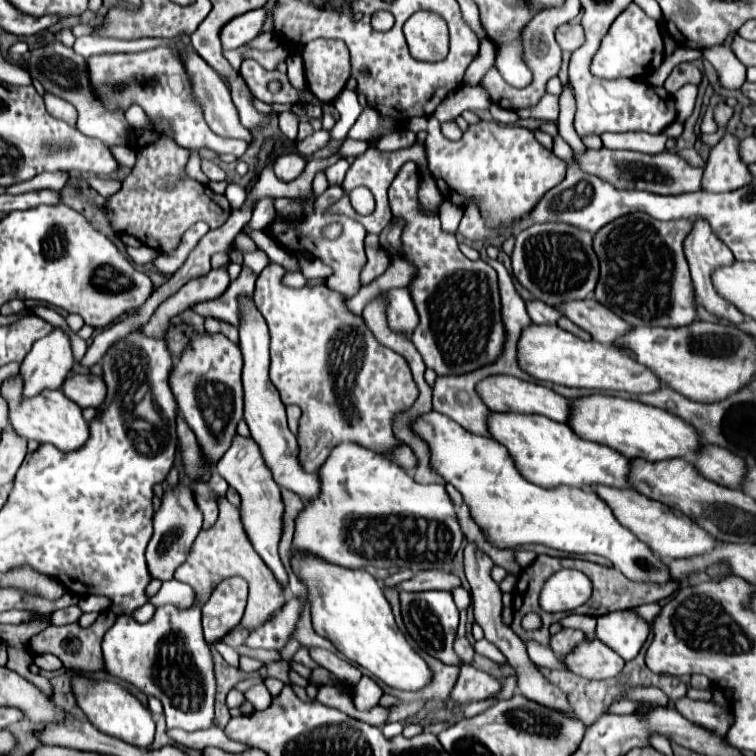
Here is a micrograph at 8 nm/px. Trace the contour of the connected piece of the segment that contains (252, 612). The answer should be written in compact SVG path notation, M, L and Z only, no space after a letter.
M221 498L217 522L211 528L199 532L187 560L175 570L175 580L189 584L197 592L197 596L203 602L207 602L207 598L211 596L215 586L223 578L229 578L229 576L243 576L249 582L249 602L245 608L245 616L241 620L243 626L257 628L259 624L263 624L267 614L271 614L275 608L283 606L283 602L285 602L283 590L279 588L279 584L275 584L271 570L263 564L263 560L259 560L257 552L253 550L253 546L243 530L243 524L241 524L239 508L233 506L227 498Z

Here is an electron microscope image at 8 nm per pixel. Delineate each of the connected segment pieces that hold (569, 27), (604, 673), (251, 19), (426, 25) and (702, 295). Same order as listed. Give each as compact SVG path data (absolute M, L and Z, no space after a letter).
M573 20L565 26L561 26L555 36L557 36L563 52L573 52L585 42L585 32L583 32L583 26L579 24L579 20Z
M599 638L579 642L573 652L561 658L561 662L569 672L587 680L615 678L625 666L623 658L605 646Z
M263 8L255 10L255 12L245 12L243 16L237 16L235 20L231 20L233 40L251 42L255 36L259 36L265 20L267 20L267 12Z
M415 12L403 26L411 56L423 62L441 62L448 54L449 31L445 20L435 12Z
M697 220L693 224L693 230L691 230L691 236L687 238L687 244L685 244L685 256L687 256L687 262L689 262L689 268L691 268L691 278L693 278L693 286L695 286L695 292L697 292L697 298L701 302L703 308L707 308L709 312L729 320L731 324L741 324L743 322L743 314L733 306L729 304L723 296L719 296L719 292L715 290L713 286L713 280L711 280L711 274L721 268L721 266L731 266L733 262L733 256L731 256L731 250L727 250L727 246L711 232L711 228L707 228L707 224L703 224L703 220Z

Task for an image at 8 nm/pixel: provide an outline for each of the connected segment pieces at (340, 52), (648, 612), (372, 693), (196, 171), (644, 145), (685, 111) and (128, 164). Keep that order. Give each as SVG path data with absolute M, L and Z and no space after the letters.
M311 40L305 44L303 50L303 62L305 62L305 80L307 88L315 96L325 96L325 102L333 102L345 88L349 76L351 76L351 58L349 50L341 40Z
M645 604L645 606L639 606L639 608L635 608L633 612L637 612L637 616L639 618L643 618L645 622L653 622L653 618L655 616L659 616L659 612L661 612L661 606L659 604Z
M363 676L359 680L359 684L353 688L353 704L357 710L371 710L373 706L377 706L379 698L383 696L383 690L379 688L379 684L367 676Z
M191 152L191 158L189 158L189 162L187 162L187 176L195 178L195 180L199 180L199 182L203 182L203 184L207 184L207 182L209 182L209 180L207 180L207 176L203 176L203 172L201 172L199 152Z
M627 132L627 134L601 134L605 148L625 148L637 150L645 154L661 154L665 152L669 137L665 134L647 134L647 132Z
M694 84L684 85L677 94L675 94L675 106L677 106L677 120L685 122L689 118L689 114L693 112L698 87Z
M111 148L113 156L117 156L119 164L125 168L125 174L131 172L131 168L135 166L135 152L131 148Z

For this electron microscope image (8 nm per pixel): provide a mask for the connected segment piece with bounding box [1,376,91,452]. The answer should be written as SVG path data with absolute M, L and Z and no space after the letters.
M19 376L9 378L1 384L3 396L7 396L9 402L9 420L15 428L17 434L21 434L27 440L37 440L41 444L49 442L55 448L63 452L73 452L79 450L87 440L89 440L89 422L83 418L83 412L73 400L69 400L63 390L51 390L51 392L41 392L35 398L21 400L21 380Z

